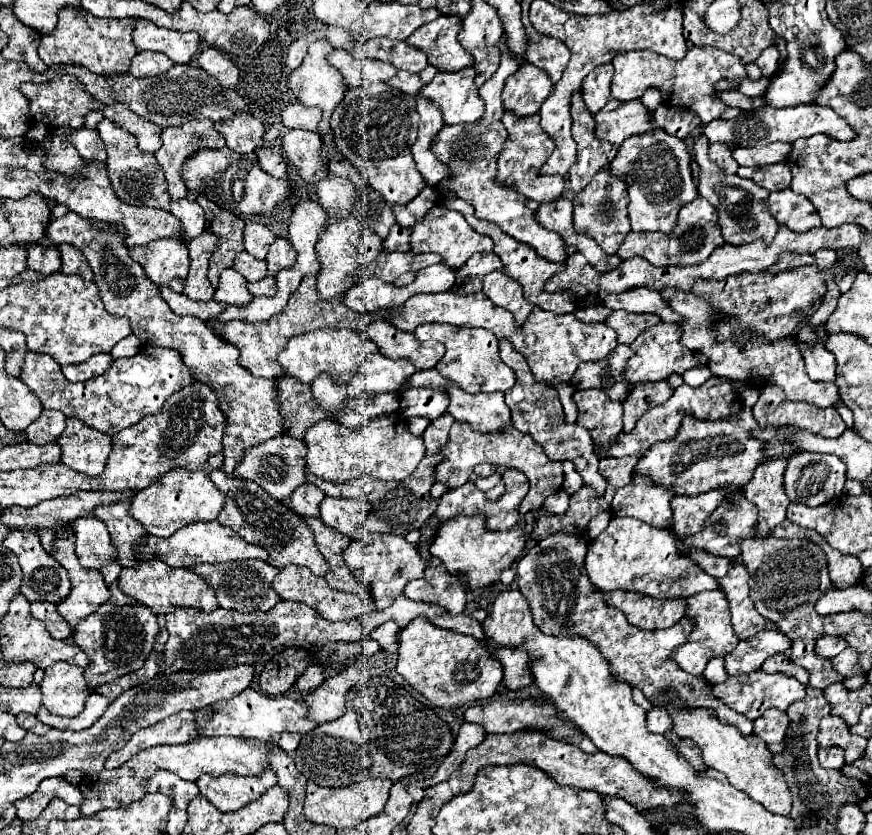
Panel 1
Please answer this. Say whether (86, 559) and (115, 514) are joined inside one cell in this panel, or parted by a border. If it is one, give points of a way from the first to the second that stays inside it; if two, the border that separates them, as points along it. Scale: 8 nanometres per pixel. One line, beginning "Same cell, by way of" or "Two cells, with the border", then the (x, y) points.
Two cells, with the border (94, 513), (101, 522), (107, 525), (113, 546), (116, 548), (114, 563)

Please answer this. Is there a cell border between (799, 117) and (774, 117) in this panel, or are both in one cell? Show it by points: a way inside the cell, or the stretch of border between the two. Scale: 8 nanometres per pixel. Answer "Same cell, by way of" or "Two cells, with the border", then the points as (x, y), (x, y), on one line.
Same cell, by way of (786, 117)

